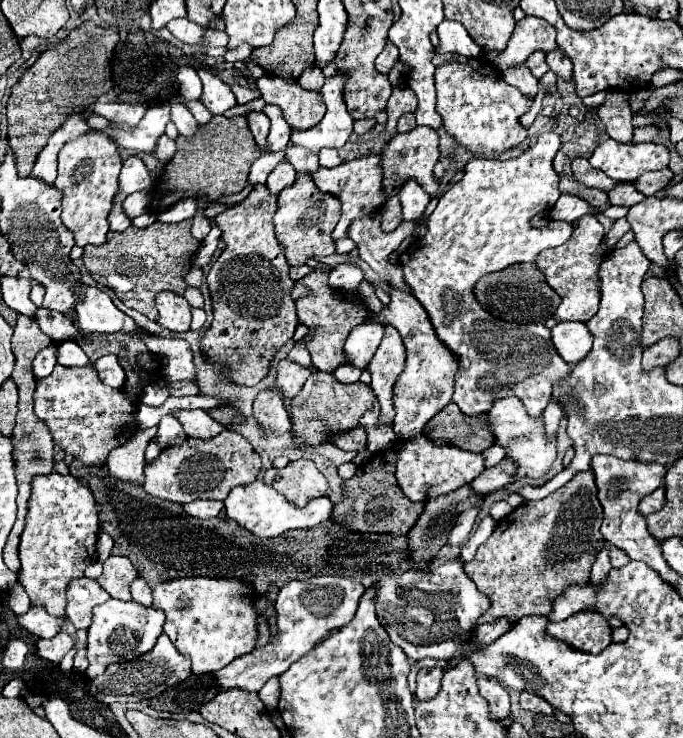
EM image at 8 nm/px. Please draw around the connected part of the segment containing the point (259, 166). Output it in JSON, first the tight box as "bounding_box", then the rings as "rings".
{"bounding_box":[249,154,283,188],"rings":[[[263,154],[259,160],[255,160],[255,164],[251,166],[249,172],[249,184],[251,188],[255,188],[257,184],[265,184],[269,172],[279,164],[279,160],[283,160],[283,154]]]}

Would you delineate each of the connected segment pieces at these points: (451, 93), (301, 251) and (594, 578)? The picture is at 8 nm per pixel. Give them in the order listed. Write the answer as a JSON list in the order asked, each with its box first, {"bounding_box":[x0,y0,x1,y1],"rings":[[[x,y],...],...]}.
[{"bounding_box":[435,58,533,156],"rings":[[[471,58],[471,60],[467,60],[467,62],[457,62],[457,60],[453,60],[453,62],[447,62],[447,64],[439,66],[439,68],[435,70],[435,88],[437,88],[437,112],[439,112],[439,116],[443,118],[445,130],[447,130],[453,138],[457,138],[467,150],[471,150],[473,154],[483,154],[483,156],[485,156],[485,154],[497,154],[497,152],[503,152],[503,150],[509,150],[509,148],[519,146],[519,144],[527,138],[527,128],[523,128],[523,126],[519,124],[519,118],[531,108],[533,100],[531,100],[529,96],[523,96],[523,92],[519,92],[515,86],[509,86],[509,84],[501,78],[501,72],[495,72],[495,66],[493,66],[487,58]]]},{"bounding_box":[273,174,341,266],"rings":[[[309,174],[297,176],[291,186],[283,188],[277,196],[277,206],[279,208],[273,218],[275,234],[291,266],[301,266],[309,258],[321,258],[321,256],[329,256],[335,252],[331,232],[335,224],[339,222],[341,204],[339,200],[335,200],[335,196],[319,192],[319,188],[315,188],[315,182]]]},{"bounding_box":[591,546,611,584],"rings":[[[603,546],[599,550],[599,556],[595,558],[595,564],[593,564],[593,570],[591,570],[591,582],[593,584],[599,584],[601,580],[605,580],[605,576],[609,574],[611,570],[611,562],[609,562],[609,548]]]}]

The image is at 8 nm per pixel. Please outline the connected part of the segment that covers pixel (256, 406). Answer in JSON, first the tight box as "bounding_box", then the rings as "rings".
{"bounding_box":[253,388,291,434],"rings":[[[269,388],[261,390],[253,402],[253,414],[263,428],[269,428],[281,434],[291,430],[291,422],[285,412],[283,396],[279,390],[269,390]]]}

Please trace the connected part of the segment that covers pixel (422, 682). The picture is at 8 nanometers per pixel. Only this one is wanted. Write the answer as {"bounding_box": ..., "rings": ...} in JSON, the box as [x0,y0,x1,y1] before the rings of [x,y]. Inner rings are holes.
{"bounding_box":[415,666,443,700],"rings":[[[435,666],[433,670],[419,670],[417,674],[417,690],[415,690],[415,698],[421,700],[431,700],[439,688],[441,688],[441,678],[443,678],[443,668]]]}

